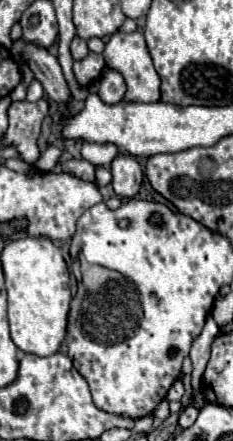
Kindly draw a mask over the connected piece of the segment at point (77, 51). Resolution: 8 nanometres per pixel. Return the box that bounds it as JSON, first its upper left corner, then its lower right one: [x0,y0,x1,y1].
[71,36,89,60]

